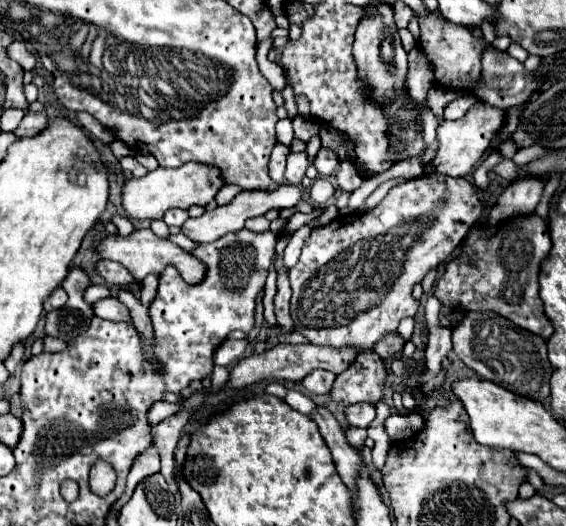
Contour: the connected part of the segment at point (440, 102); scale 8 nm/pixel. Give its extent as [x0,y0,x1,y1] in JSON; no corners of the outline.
[427,86,465,120]

